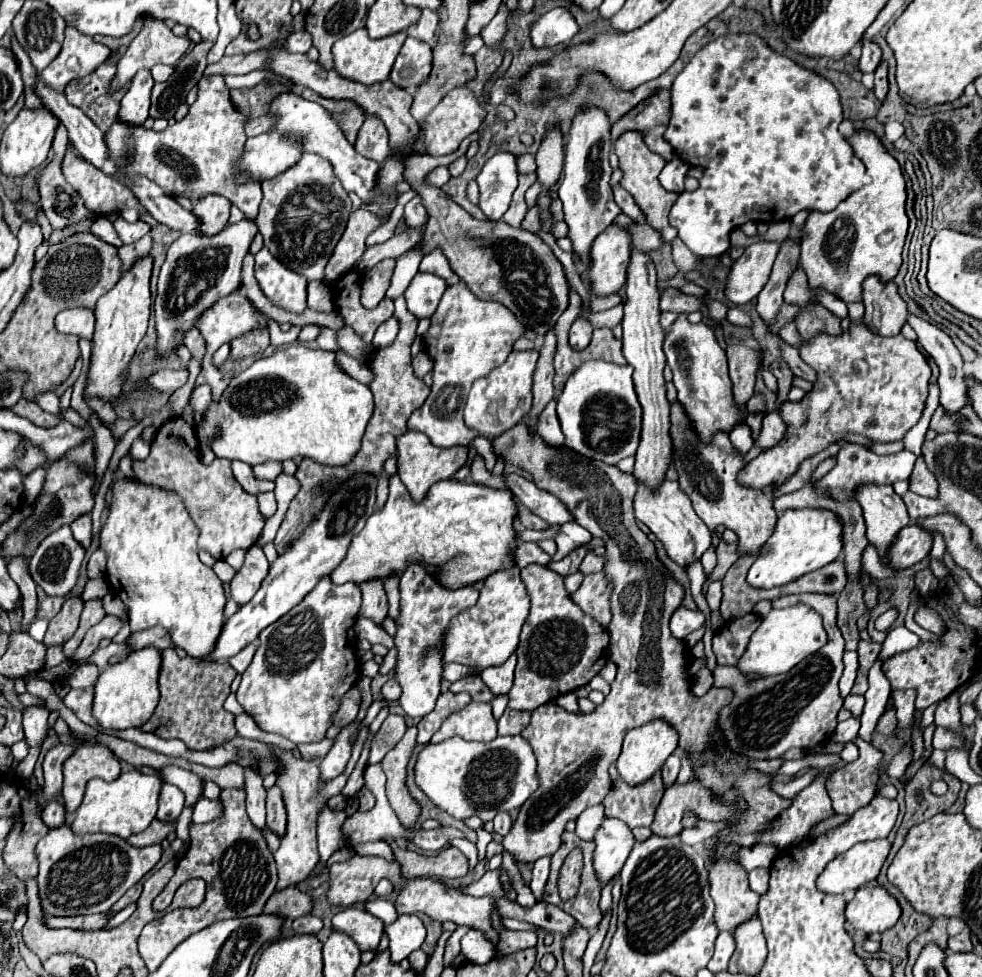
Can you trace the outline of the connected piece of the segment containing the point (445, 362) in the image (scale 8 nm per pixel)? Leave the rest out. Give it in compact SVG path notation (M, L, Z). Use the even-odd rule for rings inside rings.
M431 251L423 257L419 265L421 273L433 273L445 279L447 289L441 297L441 303L431 317L431 329L423 337L423 347L433 359L433 387L427 401L413 411L409 417L409 427L425 433L435 447L455 447L455 445L471 445L471 441L479 435L473 429L467 429L463 421L463 405L467 401L467 393L475 379L487 377L491 369L501 365L507 355L513 351L513 341L519 339L525 331L515 315L509 309L503 309L497 301L479 301L455 273L447 265L443 253Z

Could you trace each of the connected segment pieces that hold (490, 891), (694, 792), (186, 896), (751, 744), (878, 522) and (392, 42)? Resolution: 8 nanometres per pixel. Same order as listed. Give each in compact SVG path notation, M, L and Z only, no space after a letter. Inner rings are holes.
M487 871L479 881L463 887L465 895L497 895L505 897L501 883L499 883L499 871Z
M691 779L687 783L675 783L675 785L671 785L665 791L665 795L663 795L659 807L657 807L655 821L651 823L651 831L655 835L659 835L659 837L675 837L675 835L679 835L685 829L683 823L681 823L685 811L691 811L695 817L705 819L705 821L727 821L727 819L733 819L735 817L737 807L733 803L727 803L727 801L715 797L715 791L713 789L707 789L705 785L701 785L695 779Z
M199 879L187 881L187 883L183 883L177 889L177 893L175 893L173 903L169 905L169 909L177 909L177 907L197 907L203 901L203 893L205 893L205 881L199 881Z
M821 593L783 595L771 605L789 607L795 603L807 603L821 613L829 643L811 657L803 659L791 671L773 675L761 681L747 681L735 667L717 667L715 687L727 687L733 691L733 699L719 711L719 729L727 747L749 759L777 759L787 749L801 747L813 749L825 743L837 727L837 713L843 707L839 695L839 679L843 673L843 637L837 627L837 597Z
M877 483L859 485L859 489L855 489L855 499L863 507L869 543L877 549L881 563L889 565L889 549L897 539L897 533L911 521L903 499L891 485Z
M357 29L349 35L345 35L343 39L339 39L335 45L333 45L333 55L335 55L335 69L347 77L347 79L353 79L353 81L359 81L363 85L373 85L373 83L379 83L379 81L385 81L389 79L389 73L391 73L391 67L393 67L393 61L403 45L407 37L407 31L401 31L401 33L395 33L391 37L383 37L383 39L371 39L367 35L367 29Z

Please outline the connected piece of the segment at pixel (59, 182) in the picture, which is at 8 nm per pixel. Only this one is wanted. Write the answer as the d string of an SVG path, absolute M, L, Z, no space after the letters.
M58 125L52 143L55 152L53 163L49 163L39 179L41 209L45 211L53 229L67 229L77 225L81 219L95 219L99 213L93 213L85 207L81 195L65 181L61 173L63 159L68 143L68 133L64 125Z

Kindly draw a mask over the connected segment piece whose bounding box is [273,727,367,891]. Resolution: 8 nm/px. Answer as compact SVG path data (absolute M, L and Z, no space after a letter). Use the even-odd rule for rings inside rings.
M367 727L361 729L361 733L359 733L359 741L357 741L357 747L353 749L353 757L347 765L347 771L335 779L325 781L325 783L321 781L319 761L297 761L289 751L279 751L279 753L283 753L283 761L287 761L287 773L283 773L283 777L277 777L277 787L283 791L283 799L285 799L285 807L287 807L287 833L281 839L281 847L273 855L275 863L277 863L277 871L279 871L279 881L277 881L275 891L281 891L289 885L297 885L299 881L303 881L311 873L315 863L319 861L317 833L315 833L317 831L317 817L329 799L339 795L343 785L347 783L347 777L359 759L365 737L367 737Z

